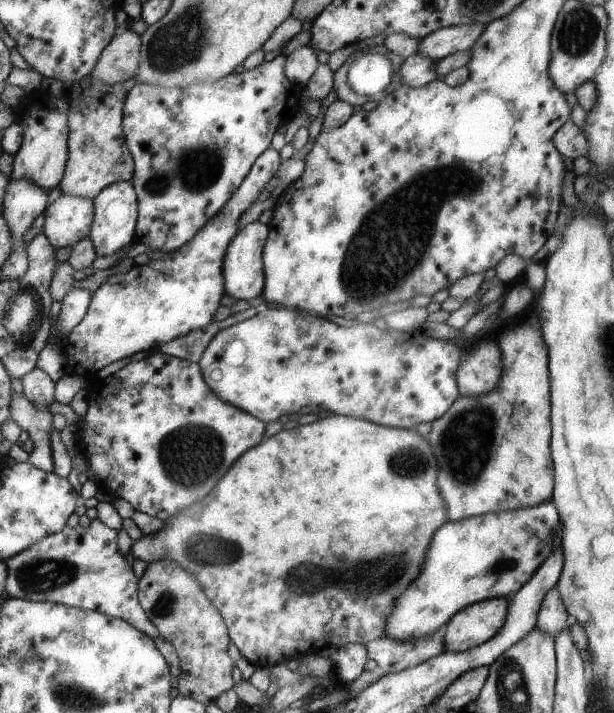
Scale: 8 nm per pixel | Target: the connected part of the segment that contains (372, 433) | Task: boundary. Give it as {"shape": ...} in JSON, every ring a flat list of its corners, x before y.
{"shape":[[347,415,327,416,293,430,281,430,269,440,249,450,231,466,227,478,215,484,201,500,193,502,189,508,181,510,177,516,163,522,163,527,153,533,132,541,131,554,143,562,153,562,159,558,169,558,177,562,183,570,193,574,203,587,203,594,222,614,227,630,230,630,231,642,240,655,254,667,272,667,276,663,285,663,307,654,316,654,327,646,347,645,348,643,367,644,385,632,387,616,395,609,395,600,403,590,415,580,425,560,425,554,434,533,446,522,445,504,439,496,437,478,437,460,429,442,415,429,397,429,384,427,366,420]]}

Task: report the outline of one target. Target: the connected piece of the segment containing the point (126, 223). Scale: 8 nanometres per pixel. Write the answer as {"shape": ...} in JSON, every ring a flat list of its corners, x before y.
{"shape":[[119,181,107,185,97,196,92,198,94,205,93,224,90,225,91,244,94,246,95,256,105,258,117,252,120,248,134,243,134,226,137,224,138,199,130,181]]}

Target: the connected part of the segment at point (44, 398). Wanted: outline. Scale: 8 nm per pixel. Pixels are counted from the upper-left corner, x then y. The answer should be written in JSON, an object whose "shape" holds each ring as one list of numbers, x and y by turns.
{"shape":[[37,367,31,369,22,378,22,393,37,410,50,412,54,401,54,382,45,371]]}

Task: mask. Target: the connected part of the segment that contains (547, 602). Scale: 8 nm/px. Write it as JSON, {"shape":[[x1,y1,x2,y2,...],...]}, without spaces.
{"shape":[[556,583,543,596,534,628,539,634,547,634,554,639,559,632,563,632,571,623,572,619,566,613,563,601,559,592,557,592]]}

